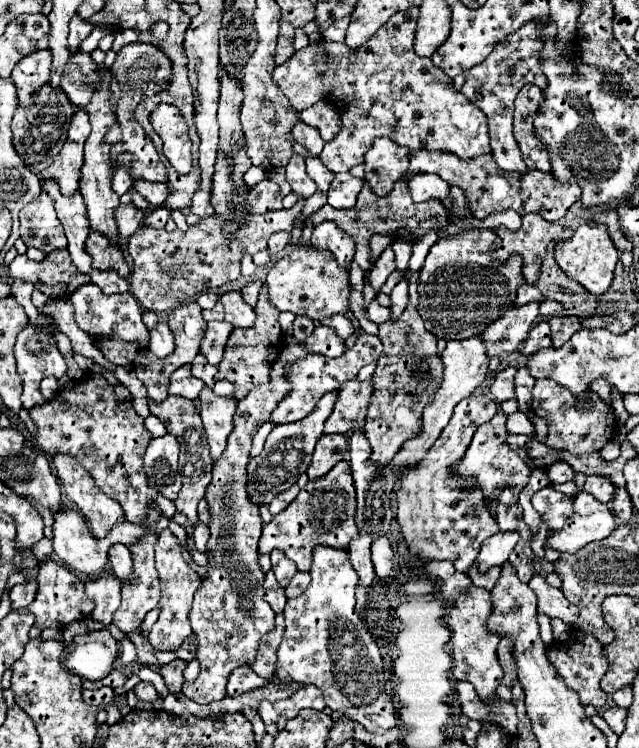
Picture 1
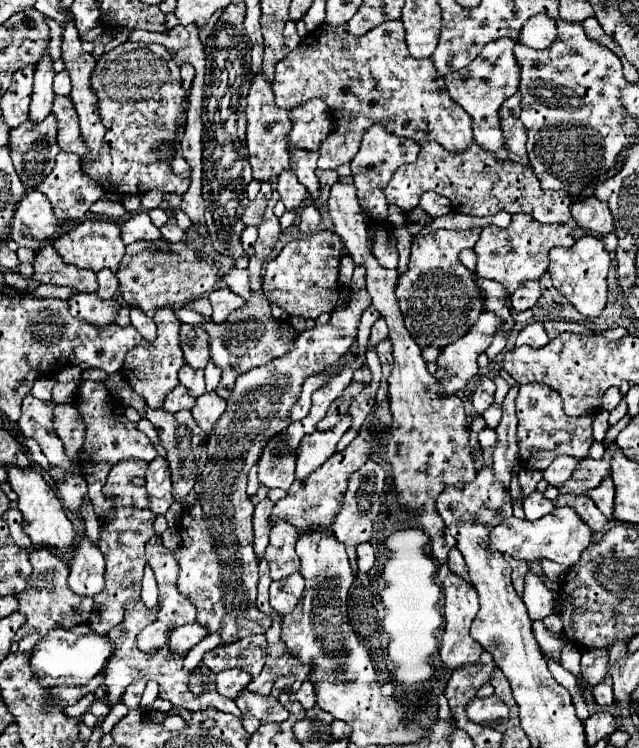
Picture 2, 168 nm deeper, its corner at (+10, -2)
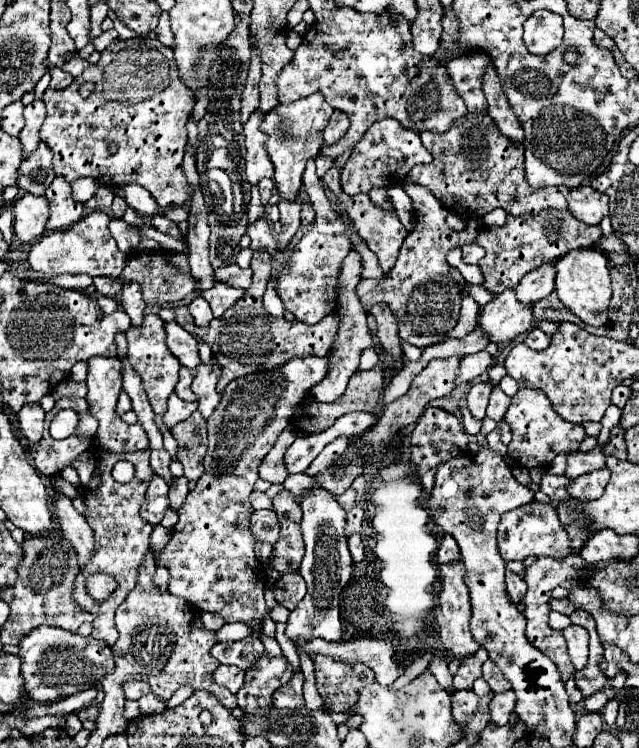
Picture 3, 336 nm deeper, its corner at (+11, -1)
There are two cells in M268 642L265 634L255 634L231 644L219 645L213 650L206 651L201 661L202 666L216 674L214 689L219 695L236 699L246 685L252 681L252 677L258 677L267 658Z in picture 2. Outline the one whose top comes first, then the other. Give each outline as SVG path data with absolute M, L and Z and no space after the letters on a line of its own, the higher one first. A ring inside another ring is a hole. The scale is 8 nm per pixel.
M255 634L206 651L201 663L206 670L214 673L239 669L252 677L258 677L267 658L267 648L266 635Z
M226 669L215 674L216 682L213 688L219 695L231 699L236 699L242 690L246 689L246 685L252 681L251 674L239 669Z

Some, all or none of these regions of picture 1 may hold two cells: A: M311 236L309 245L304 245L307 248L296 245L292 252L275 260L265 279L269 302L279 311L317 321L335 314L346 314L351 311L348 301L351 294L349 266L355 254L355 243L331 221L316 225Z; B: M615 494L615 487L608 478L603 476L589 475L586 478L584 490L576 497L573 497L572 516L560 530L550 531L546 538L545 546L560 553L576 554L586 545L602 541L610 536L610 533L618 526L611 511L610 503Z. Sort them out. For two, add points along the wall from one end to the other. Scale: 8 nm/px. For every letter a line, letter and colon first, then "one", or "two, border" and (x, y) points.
A: two, border (309, 245), (318, 250), (328, 249), (332, 256), (348, 269)
B: two, border (582, 491), (590, 493), (609, 505)

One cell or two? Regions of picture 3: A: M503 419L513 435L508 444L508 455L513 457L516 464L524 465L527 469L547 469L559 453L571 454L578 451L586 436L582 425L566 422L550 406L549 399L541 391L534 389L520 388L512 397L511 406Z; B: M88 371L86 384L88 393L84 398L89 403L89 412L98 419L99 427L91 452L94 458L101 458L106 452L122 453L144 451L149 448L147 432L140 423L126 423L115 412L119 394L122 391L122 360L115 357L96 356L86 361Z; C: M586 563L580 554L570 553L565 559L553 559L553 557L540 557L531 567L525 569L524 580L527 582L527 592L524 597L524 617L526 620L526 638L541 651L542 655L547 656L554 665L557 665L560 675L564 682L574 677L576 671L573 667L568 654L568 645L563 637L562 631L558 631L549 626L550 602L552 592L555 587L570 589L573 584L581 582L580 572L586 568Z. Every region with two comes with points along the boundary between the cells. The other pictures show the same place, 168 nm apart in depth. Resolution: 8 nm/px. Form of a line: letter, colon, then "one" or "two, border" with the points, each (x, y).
A: one
B: one
C: one

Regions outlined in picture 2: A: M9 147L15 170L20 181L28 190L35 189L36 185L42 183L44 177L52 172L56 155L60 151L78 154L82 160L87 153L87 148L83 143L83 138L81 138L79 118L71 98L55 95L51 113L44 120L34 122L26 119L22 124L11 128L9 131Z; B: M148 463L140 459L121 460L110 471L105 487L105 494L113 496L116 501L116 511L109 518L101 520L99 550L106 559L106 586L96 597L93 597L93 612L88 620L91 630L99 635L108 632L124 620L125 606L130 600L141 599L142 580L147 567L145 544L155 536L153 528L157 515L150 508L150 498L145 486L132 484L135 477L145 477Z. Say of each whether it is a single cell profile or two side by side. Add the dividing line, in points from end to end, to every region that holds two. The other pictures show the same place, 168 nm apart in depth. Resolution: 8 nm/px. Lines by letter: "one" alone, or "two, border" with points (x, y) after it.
A: two, border (51, 113), (56, 119), (56, 140), (61, 150)
B: one

